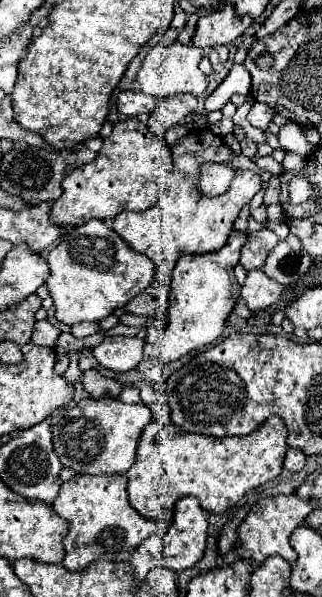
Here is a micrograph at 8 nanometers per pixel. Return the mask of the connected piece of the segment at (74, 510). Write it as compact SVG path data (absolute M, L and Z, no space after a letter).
M76 475L64 483L58 499L52 503L54 511L68 521L68 535L64 537L66 557L62 565L68 571L82 571L100 555L108 553L106 561L128 561L134 549L150 535L168 531L168 525L142 517L128 503L128 479L124 475Z

